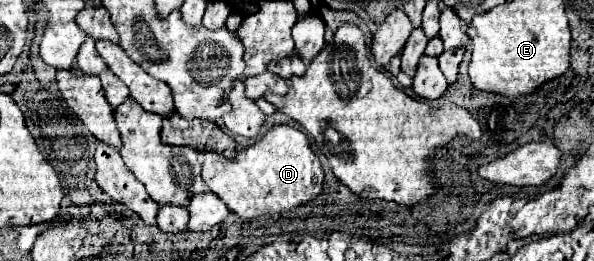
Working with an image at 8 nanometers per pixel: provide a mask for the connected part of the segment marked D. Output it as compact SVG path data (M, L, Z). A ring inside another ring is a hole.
M277 124L271 130L267 130L263 136L255 140L255 144L243 148L237 152L235 158L225 158L217 152L203 152L203 170L201 170L203 182L211 192L215 192L231 212L239 214L241 218L257 218L261 214L277 214L291 210L299 204L307 204L313 200L323 186L323 170L319 164L317 154L311 150L307 136L287 124Z

